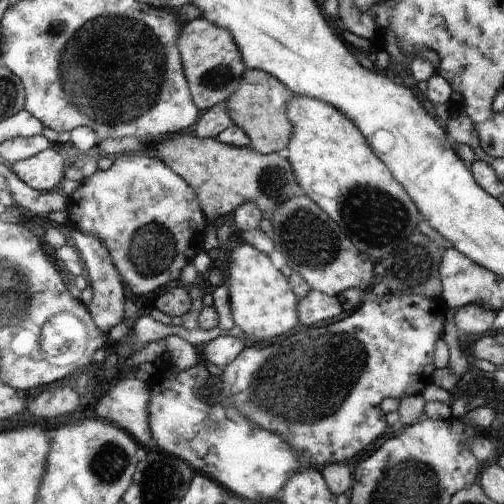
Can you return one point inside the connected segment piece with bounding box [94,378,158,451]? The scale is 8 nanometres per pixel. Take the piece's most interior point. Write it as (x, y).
(126, 404)

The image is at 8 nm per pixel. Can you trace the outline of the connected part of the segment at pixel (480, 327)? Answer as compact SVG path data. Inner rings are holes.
M468 304L466 307L456 309L455 327L461 339L467 334L484 334L490 330L496 316L497 314L494 314L494 310L490 308Z

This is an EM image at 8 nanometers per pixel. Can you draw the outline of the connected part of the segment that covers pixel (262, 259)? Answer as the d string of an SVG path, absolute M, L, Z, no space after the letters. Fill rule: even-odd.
M249 243L240 244L228 255L230 261L225 284L229 285L234 324L246 335L246 344L250 340L264 342L290 332L298 324L300 312L296 312L296 296L282 272L272 266L265 253L259 252Z

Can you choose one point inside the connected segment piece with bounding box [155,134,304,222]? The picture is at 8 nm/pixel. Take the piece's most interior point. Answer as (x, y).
(225, 177)

